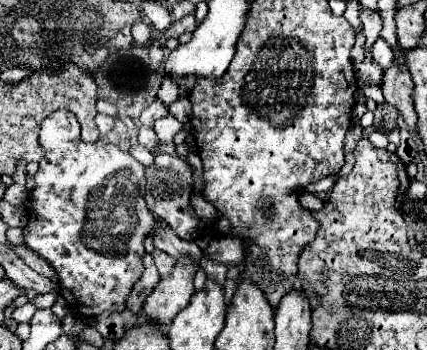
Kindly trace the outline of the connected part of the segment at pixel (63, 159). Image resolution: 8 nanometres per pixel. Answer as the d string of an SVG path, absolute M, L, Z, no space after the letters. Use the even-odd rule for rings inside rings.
M57 110L43 120L39 142L45 148L45 158L39 162L35 188L27 202L29 220L23 228L25 244L55 268L61 294L75 316L95 318L105 310L123 310L133 284L143 274L143 240L155 226L155 216L151 216L145 202L145 166L131 154L121 152L115 144L101 140L95 144L83 142L79 138L79 122L67 110Z

